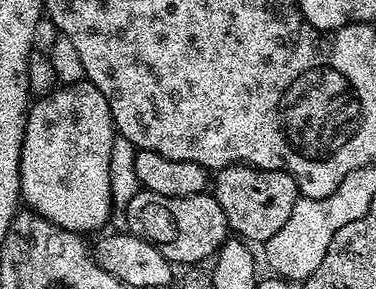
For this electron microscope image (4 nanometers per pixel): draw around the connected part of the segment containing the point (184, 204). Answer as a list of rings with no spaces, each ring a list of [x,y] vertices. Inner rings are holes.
[[[141,190],[127,203],[125,215],[126,231],[161,250],[175,266],[199,266],[210,261],[229,236],[225,214],[211,194],[162,196]]]

